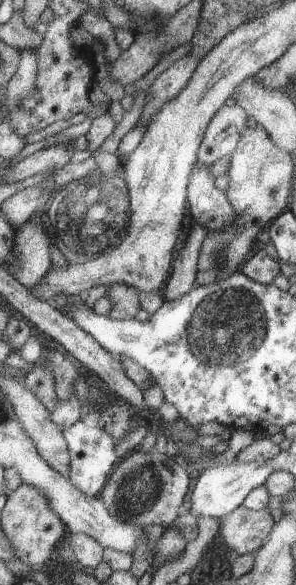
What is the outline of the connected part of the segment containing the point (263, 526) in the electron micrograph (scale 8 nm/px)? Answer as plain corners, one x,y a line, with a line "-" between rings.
241,505
220,517
220,533
225,543
239,555
256,552
268,538
274,521
268,508
250,510

